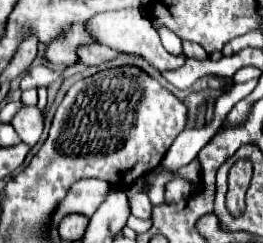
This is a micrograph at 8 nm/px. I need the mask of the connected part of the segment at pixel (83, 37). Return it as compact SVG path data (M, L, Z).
M86 23L74 25L72 31L60 39L52 41L46 49L46 57L50 63L62 63L62 65L74 65L76 63L76 47L82 43L90 43L92 37L86 33Z

